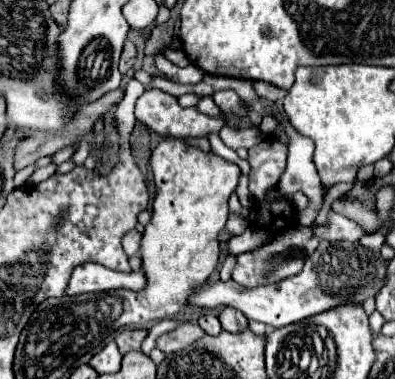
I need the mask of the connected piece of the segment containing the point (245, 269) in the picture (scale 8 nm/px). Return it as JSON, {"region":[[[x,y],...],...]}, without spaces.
{"region":[[[289,226],[283,232],[279,232],[271,242],[267,242],[265,246],[261,246],[259,250],[253,252],[245,252],[237,256],[237,264],[231,272],[231,278],[235,282],[239,282],[241,286],[253,288],[253,286],[261,286],[261,284],[269,284],[269,282],[279,282],[287,276],[295,276],[301,268],[305,258],[317,248],[319,238],[317,234],[313,234],[313,228],[309,226]]]}

